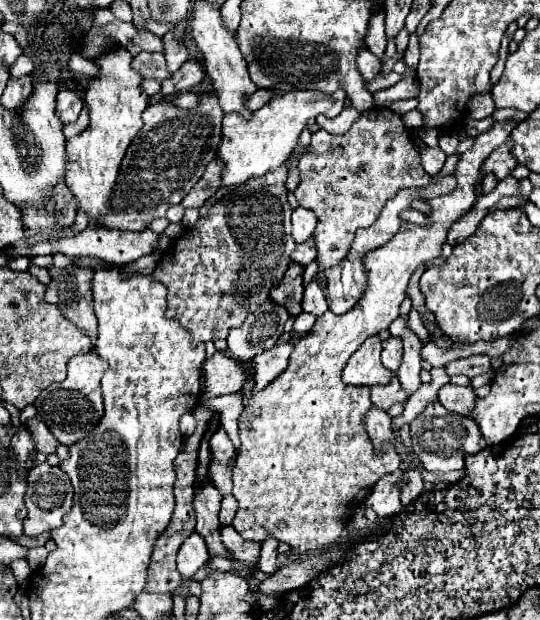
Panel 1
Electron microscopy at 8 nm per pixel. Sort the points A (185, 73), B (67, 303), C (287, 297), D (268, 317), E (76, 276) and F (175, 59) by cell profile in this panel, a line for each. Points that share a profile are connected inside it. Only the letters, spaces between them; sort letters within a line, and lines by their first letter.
A
B E
C
D
F

